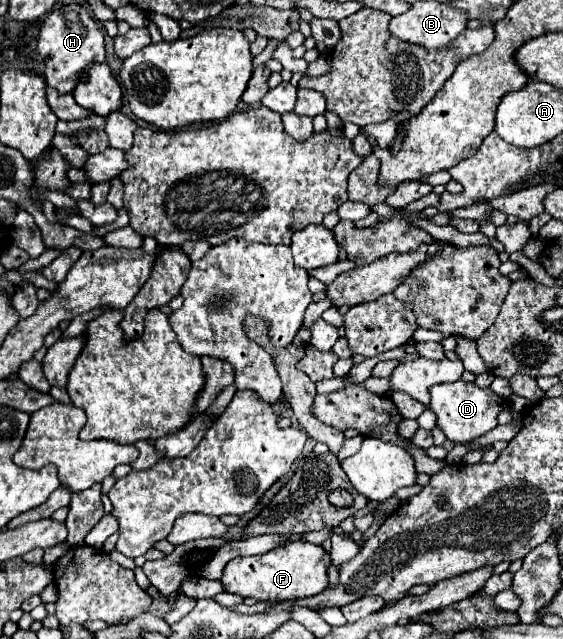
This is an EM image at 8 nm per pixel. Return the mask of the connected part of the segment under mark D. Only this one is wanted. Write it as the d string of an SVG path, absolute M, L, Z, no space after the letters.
M452 382L452 384L436 384L430 388L432 402L430 408L438 416L438 426L444 430L446 438L452 442L472 442L492 428L498 426L498 414L504 410L504 398L492 392L492 388L478 388L474 382Z

